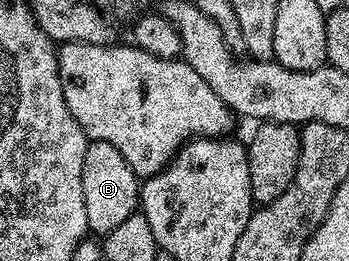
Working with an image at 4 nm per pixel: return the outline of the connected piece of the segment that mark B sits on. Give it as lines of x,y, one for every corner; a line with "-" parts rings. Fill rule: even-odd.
92,140
87,149
87,157
83,157
83,205
87,205
87,225
94,236
104,237
116,229
127,217
131,217
139,207
139,180
137,174
123,161
123,153
115,149
115,145
107,145
107,141

